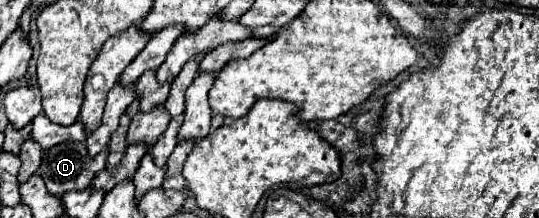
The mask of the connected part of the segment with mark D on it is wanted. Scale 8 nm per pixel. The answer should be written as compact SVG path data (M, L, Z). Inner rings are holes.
M67 142L45 150L37 174L53 196L63 196L69 190L85 190L105 164L107 148L91 158L85 142Z

